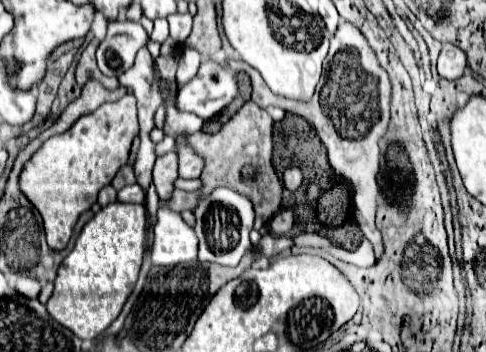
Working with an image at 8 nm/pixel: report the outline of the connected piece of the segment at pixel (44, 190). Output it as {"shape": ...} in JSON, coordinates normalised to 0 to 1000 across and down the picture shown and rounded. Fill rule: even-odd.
{"shape":[[[255,270],[239,293],[214,293],[185,327],[169,327],[136,378],[103,389],[53,463],[41,497],[41,537],[91,622],[103,707],[128,713],[152,656],[160,616],[202,565],[202,543],[267,457],[272,401],[284,384],[280,281]]]}

